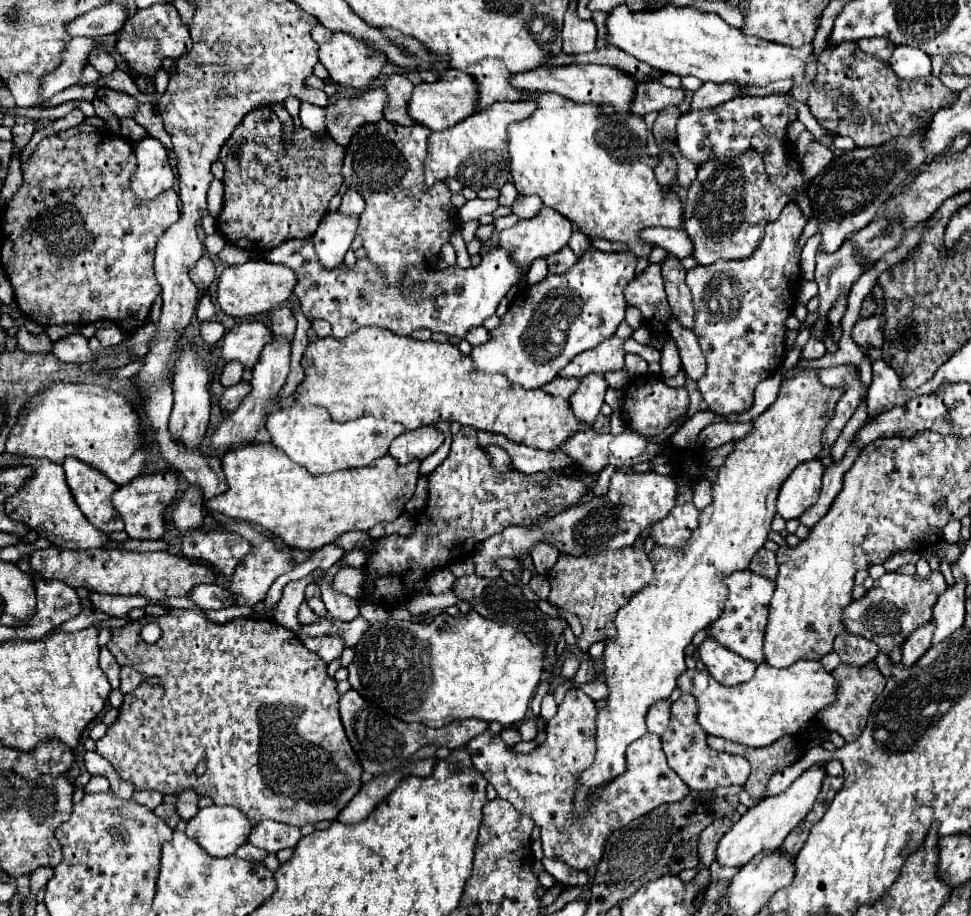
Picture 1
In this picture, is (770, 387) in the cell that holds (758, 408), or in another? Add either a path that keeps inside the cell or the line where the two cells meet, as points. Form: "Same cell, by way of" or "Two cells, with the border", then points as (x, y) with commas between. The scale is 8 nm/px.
Same cell, by way of (765, 398)

